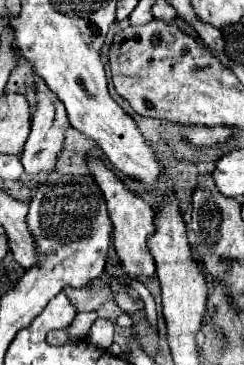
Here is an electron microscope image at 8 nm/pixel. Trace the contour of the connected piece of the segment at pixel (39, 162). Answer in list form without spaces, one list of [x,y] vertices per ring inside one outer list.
[[[35,76],[37,82],[37,108],[33,112],[33,124],[31,124],[31,134],[25,142],[25,150],[21,154],[21,164],[25,168],[27,176],[35,176],[39,172],[49,172],[55,168],[55,160],[57,154],[61,150],[61,142],[63,142],[63,132],[69,128],[69,120],[65,114],[65,106],[63,102],[57,98],[57,94],[53,94],[45,82]]]

